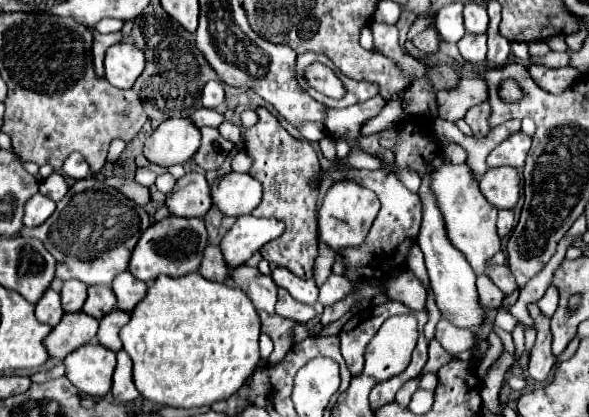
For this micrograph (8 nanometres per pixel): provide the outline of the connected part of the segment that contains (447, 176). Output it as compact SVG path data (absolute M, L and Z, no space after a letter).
M442 165L434 173L432 187L438 197L440 211L444 213L446 231L448 231L448 239L452 241L452 245L466 255L466 259L470 261L476 275L486 273L486 275L490 275L492 283L498 285L506 295L512 293L518 285L508 267L486 269L486 261L500 251L500 237L496 233L496 213L498 211L478 191L476 179L472 177L472 171L468 169L468 165Z

